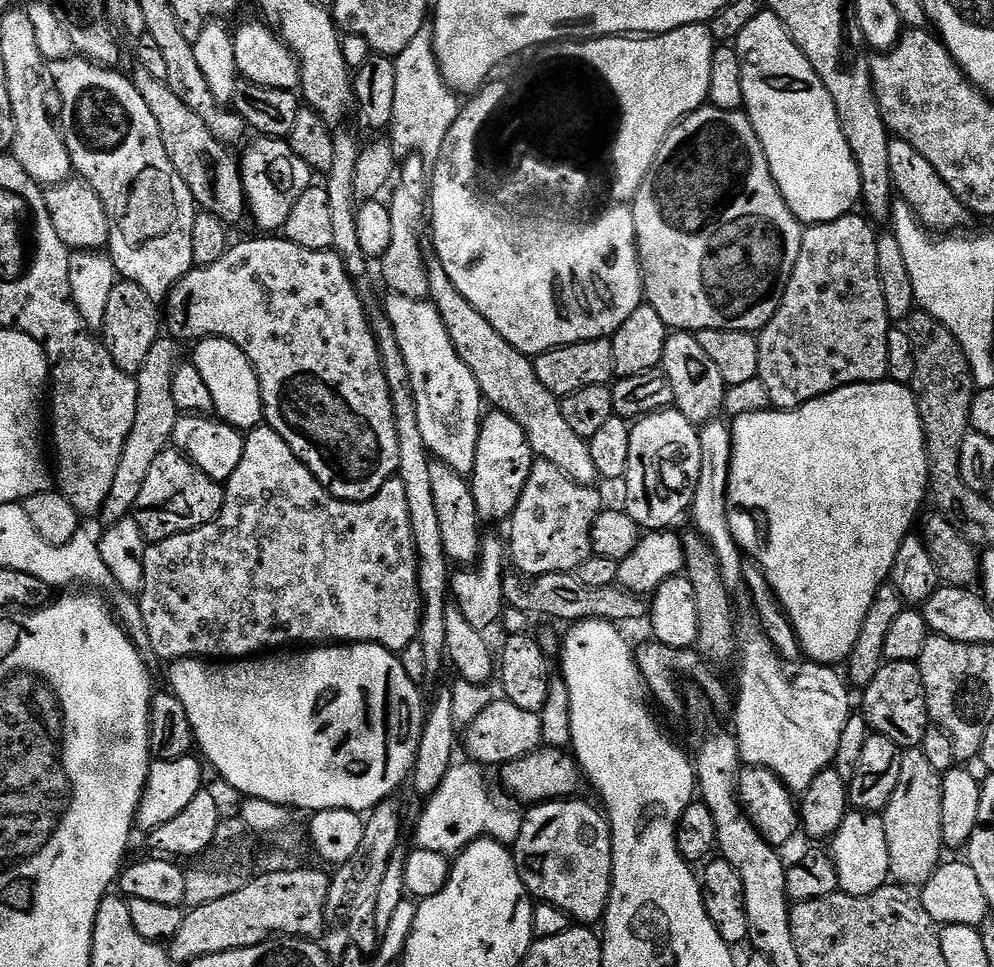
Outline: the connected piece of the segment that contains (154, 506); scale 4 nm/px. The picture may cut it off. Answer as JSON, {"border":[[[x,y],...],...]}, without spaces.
{"border":[[[170,446],[154,458],[146,483],[142,485],[142,494],[138,494],[138,502],[134,509],[134,519],[142,530],[145,541],[155,542],[201,528],[215,520],[224,505],[225,485],[219,480],[212,480],[190,458]]]}

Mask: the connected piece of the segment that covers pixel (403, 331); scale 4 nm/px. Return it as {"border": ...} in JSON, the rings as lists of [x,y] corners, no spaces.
{"border":[[[395,294],[387,297],[382,308],[383,315],[394,326],[398,346],[402,350],[402,358],[406,358],[406,366],[410,370],[410,382],[412,392],[416,395],[416,409],[418,410],[418,430],[422,430],[422,442],[426,442],[429,453],[439,463],[450,466],[458,475],[465,478],[471,477],[474,470],[474,462],[478,458],[478,434],[480,422],[486,412],[486,401],[480,387],[478,378],[470,372],[470,366],[462,362],[458,350],[454,348],[454,342],[446,330],[442,320],[442,314],[428,300],[415,300]]]}

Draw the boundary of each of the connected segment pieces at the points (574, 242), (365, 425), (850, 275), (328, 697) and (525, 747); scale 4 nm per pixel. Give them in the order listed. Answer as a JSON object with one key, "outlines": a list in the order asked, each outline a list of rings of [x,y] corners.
{"outlines":[[[[504,78],[489,81],[460,109],[450,134],[442,142],[442,150],[430,172],[430,224],[435,255],[450,274],[450,282],[458,286],[462,298],[478,310],[514,346],[529,358],[564,344],[580,340],[602,340],[634,314],[642,302],[640,255],[636,253],[636,231],[631,207],[609,207],[599,224],[592,227],[557,226],[556,221],[533,219],[523,221],[500,208],[477,199],[473,191],[473,152],[471,139],[480,122],[504,96]]],[[[260,238],[264,240],[244,240],[241,244],[233,243],[218,262],[193,267],[173,286],[166,297],[166,332],[177,342],[192,340],[199,342],[210,336],[234,342],[246,354],[246,358],[254,366],[256,377],[260,383],[260,393],[264,403],[264,420],[267,427],[273,428],[294,450],[294,454],[314,474],[317,482],[331,496],[340,500],[369,500],[382,486],[397,475],[398,462],[398,430],[392,409],[392,391],[388,388],[384,367],[380,361],[380,351],[376,345],[376,336],[372,333],[370,312],[364,309],[360,301],[360,292],[356,289],[357,281],[350,275],[340,255],[334,251],[315,252],[306,250],[294,242],[283,238]]],[[[856,215],[804,228],[802,250],[782,302],[774,318],[758,333],[758,378],[770,393],[773,409],[800,408],[835,388],[873,384],[887,377],[886,342],[890,321],[878,274],[878,232],[872,229],[873,221],[867,215]]],[[[329,644],[327,646],[316,646],[311,650],[292,650],[287,654],[268,654],[263,658],[245,658],[243,660],[233,660],[231,662],[209,662],[204,658],[195,660],[173,660],[167,665],[168,668],[168,684],[167,687],[178,698],[178,702],[182,702],[182,707],[186,709],[186,718],[190,718],[190,726],[192,727],[192,735],[198,748],[204,751],[203,759],[216,767],[216,772],[233,788],[236,792],[241,792],[241,797],[244,798],[262,798],[266,802],[274,802],[275,804],[283,804],[289,809],[297,810],[296,808],[305,808],[308,814],[321,812],[322,810],[330,810],[331,808],[341,808],[342,810],[350,810],[361,814],[371,813],[373,808],[377,808],[383,800],[391,800],[397,794],[396,791],[400,787],[409,783],[412,769],[416,766],[416,755],[418,754],[420,743],[422,742],[422,734],[424,733],[424,722],[426,719],[426,700],[420,697],[422,691],[421,685],[410,682],[410,678],[406,675],[406,670],[402,670],[402,662],[397,653],[391,652],[389,648],[383,648],[380,644]]],[[[497,698],[492,700],[472,720],[468,733],[463,733],[462,748],[468,751],[469,761],[481,766],[497,764],[503,766],[514,762],[518,758],[526,758],[531,752],[539,752],[544,739],[542,738],[542,722],[540,713],[530,710],[521,710],[514,706],[514,702]]]]}

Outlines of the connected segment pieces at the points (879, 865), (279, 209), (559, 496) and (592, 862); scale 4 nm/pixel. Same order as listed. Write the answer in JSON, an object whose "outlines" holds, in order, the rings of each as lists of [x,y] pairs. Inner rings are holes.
{"outlines":[[[[849,811],[842,826],[830,841],[830,855],[836,863],[839,891],[848,896],[869,896],[889,883],[890,846],[886,846],[883,815],[874,812]]],[[[256,138],[256,141],[239,157],[240,177],[244,183],[244,199],[250,209],[250,216],[256,219],[261,233],[276,234],[286,226],[298,198],[313,187],[312,168],[294,154],[294,150],[284,138]]],[[[533,459],[530,478],[510,517],[512,529],[508,532],[506,552],[511,567],[524,576],[575,573],[579,570],[582,562],[586,562],[592,555],[590,530],[594,526],[594,518],[598,518],[602,510],[598,489],[566,478],[566,474],[562,474],[554,462]]],[[[580,799],[546,800],[531,805],[523,813],[524,821],[514,845],[514,855],[518,874],[533,901],[558,906],[558,910],[572,917],[577,925],[596,926],[603,921],[612,898],[612,826],[599,807],[596,809]]]]}

